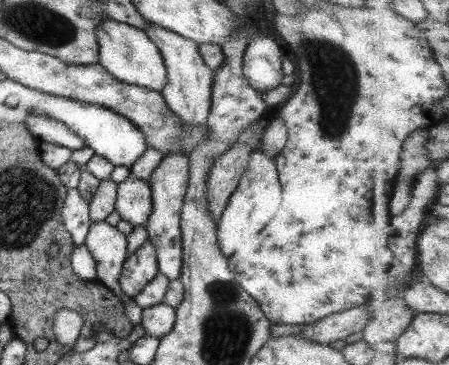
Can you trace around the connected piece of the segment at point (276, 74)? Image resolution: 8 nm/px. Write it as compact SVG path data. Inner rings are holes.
M256 35L242 57L242 74L257 93L264 93L281 84L282 48L265 35Z

